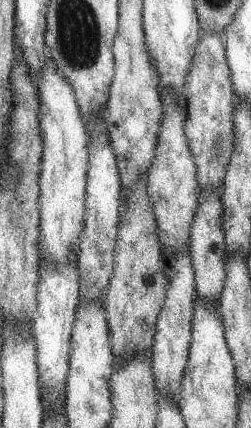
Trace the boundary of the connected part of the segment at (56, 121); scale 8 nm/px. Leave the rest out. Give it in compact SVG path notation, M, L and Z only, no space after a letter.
M48 58L39 72L37 84L37 99L39 100L39 131L41 132L42 154L40 155L40 170L38 173L39 195L38 205L38 238L37 250L54 263L68 261L67 253L74 245L78 250L77 242L83 231L85 178L87 171L87 134L83 127L73 90L68 81L56 70L55 63Z

